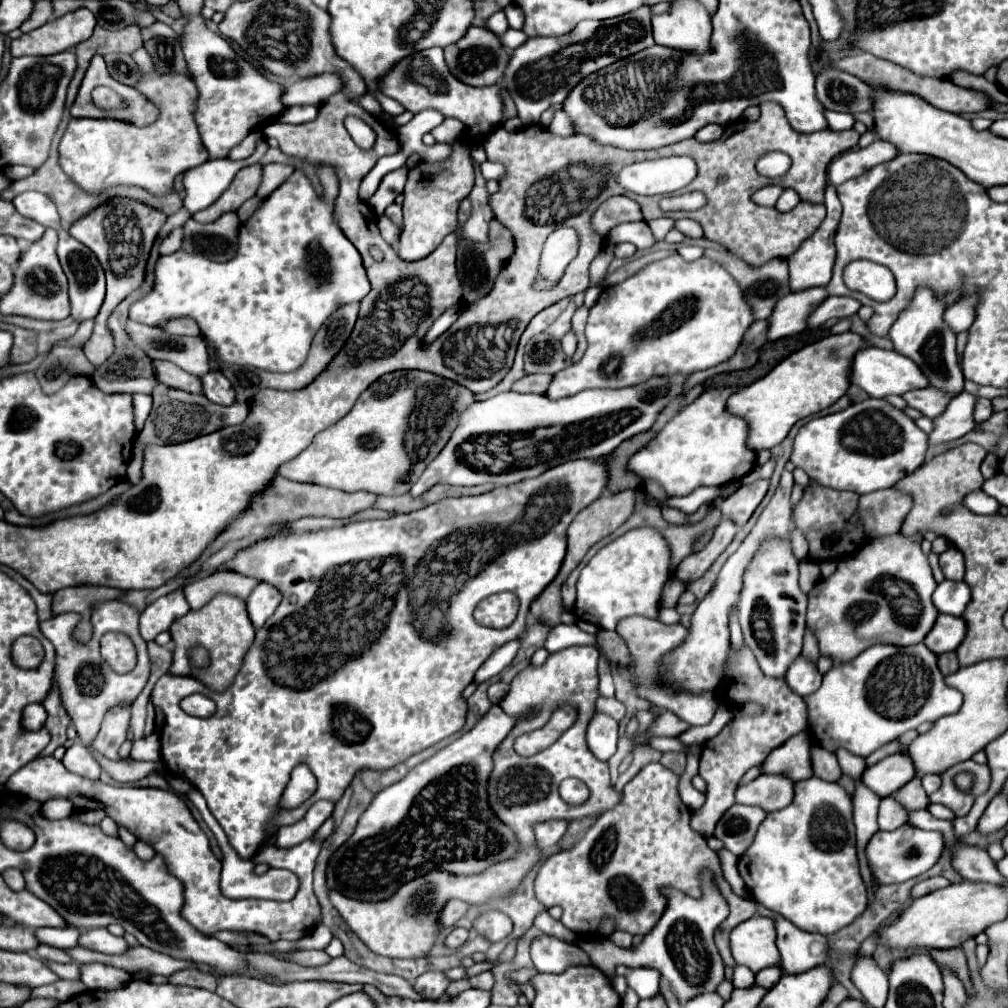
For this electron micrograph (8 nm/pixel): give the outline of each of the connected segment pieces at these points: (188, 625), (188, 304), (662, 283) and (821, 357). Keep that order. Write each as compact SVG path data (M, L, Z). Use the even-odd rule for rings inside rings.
M216 594L200 610L190 610L188 614L172 622L170 634L174 642L174 662L170 672L182 674L182 676L190 674L200 682L204 682L208 688L222 692L232 684L234 676L238 674L242 660L250 644L254 642L254 632L256 630L252 630L252 622L248 618L248 612L244 610L242 598L230 596L230 594ZM196 646L202 646L208 650L208 666L204 668L194 668L190 664L190 650Z
M296 170L276 192L270 194L270 198L264 200L264 204L256 210L256 214L240 226L238 254L230 262L211 261L206 254L188 254L186 250L178 250L174 254L160 256L156 266L154 266L154 286L152 286L152 290L130 306L128 316L130 316L130 320L142 322L142 324L158 324L158 326L165 324L171 318L192 318L198 324L202 336L210 338L210 344L216 348L218 362L210 360L210 370L220 370L220 362L222 362L222 364L254 366L254 368L262 368L262 370L268 370L268 372L292 372L292 370L296 370L304 364L304 360L308 356L308 350L310 350L310 342L312 342L314 334L318 332L318 328L324 324L324 320L334 310L338 310L340 306L350 304L350 302L360 302L368 292L370 292L370 282L366 278L362 258L360 258L358 250L354 248L354 244L344 236L344 232L340 230L340 226L334 220L334 202L324 202L322 196L312 186L310 178L302 170Z
M672 254L664 260L658 260L658 262L652 262L648 264L646 268L642 268L638 274L630 276L628 280L624 280L622 284L616 284L612 288L606 288L602 290L598 302L590 308L590 316L588 316L588 322L586 322L586 340L588 340L588 348L582 356L582 360L578 364L572 364L564 370L560 370L560 374L554 376L546 396L552 398L552 400L558 400L558 398L566 398L566 396L574 396L578 394L580 390L586 390L586 388L624 388L624 386L634 386L634 384L640 384L640 382L646 382L648 378L652 376L664 376L664 374L674 374L674 372L680 372L680 374L694 374L698 370L706 370L706 368L712 368L724 360L728 360L736 348L740 346L746 330L752 326L754 322L754 314L752 314L752 308L748 306L746 298L744 298L744 292L740 288L740 284L724 270L722 264L702 256L694 262L686 262L680 254Z
M854 332L826 336L790 354L778 366L774 366L764 378L732 394L728 398L728 410L736 416L742 416L748 422L748 448L754 452L774 448L788 436L790 428L800 418L816 414L834 404L840 396L844 396L850 388L848 370L852 368L852 358L858 350L866 346L866 340Z

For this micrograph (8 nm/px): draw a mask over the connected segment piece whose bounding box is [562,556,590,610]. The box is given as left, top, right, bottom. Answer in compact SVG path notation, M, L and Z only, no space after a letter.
M588 556L580 562L580 566L568 576L568 580L564 582L564 586L562 586L562 598L564 598L564 606L570 610L572 606L574 606L574 600L576 600L576 580L578 580L578 574L580 574L580 570L588 564Z

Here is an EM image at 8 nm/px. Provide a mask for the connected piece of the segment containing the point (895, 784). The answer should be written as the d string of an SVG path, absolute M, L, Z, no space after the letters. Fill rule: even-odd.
M900 752L896 756L892 754L888 758L880 760L878 764L866 768L862 774L862 782L872 792L876 792L878 796L884 798L884 796L894 794L914 776L916 776L916 766L914 766L912 758L906 752Z

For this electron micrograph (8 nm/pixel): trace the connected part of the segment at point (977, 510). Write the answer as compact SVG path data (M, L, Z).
M982 490L966 494L964 506L974 514L998 514L998 508L1000 508L1000 504L992 496L984 494Z

